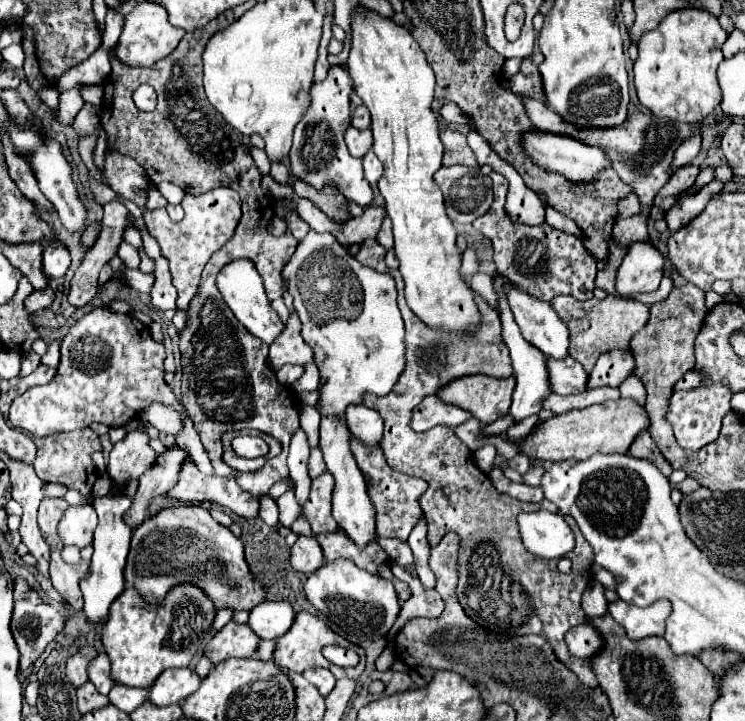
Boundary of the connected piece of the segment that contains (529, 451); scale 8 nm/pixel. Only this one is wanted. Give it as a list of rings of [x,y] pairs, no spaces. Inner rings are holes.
[[[619,398],[603,404],[595,404],[583,410],[571,410],[561,416],[553,416],[547,422],[539,424],[535,432],[531,432],[525,440],[517,442],[521,448],[521,454],[529,458],[541,458],[549,462],[557,460],[585,460],[591,458],[593,454],[625,454],[633,440],[645,432],[651,426],[649,414],[641,404],[635,404],[631,398]]]

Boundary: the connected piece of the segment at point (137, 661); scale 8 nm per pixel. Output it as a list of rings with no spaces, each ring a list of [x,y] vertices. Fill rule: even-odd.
[[[175,586],[161,604],[149,606],[135,588],[123,590],[109,608],[101,642],[111,660],[111,680],[131,688],[149,688],[167,668],[185,668],[205,644],[215,610],[197,586]]]

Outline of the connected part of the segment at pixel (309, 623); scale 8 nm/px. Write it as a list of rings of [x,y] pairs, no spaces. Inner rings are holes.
[[[299,612],[299,614],[295,616],[295,620],[293,620],[293,626],[291,626],[281,638],[275,640],[273,662],[279,664],[281,668],[293,670],[293,672],[305,672],[307,668],[327,668],[327,670],[333,672],[335,678],[357,678],[357,676],[363,672],[363,668],[365,668],[365,652],[363,652],[359,646],[355,646],[355,644],[347,642],[345,638],[337,636],[321,618],[317,618],[317,616],[309,614],[309,612]],[[327,644],[339,644],[339,646],[357,650],[357,654],[361,656],[359,666],[357,666],[357,668],[339,668],[339,666],[333,666],[331,662],[327,662],[327,660],[323,658],[323,654],[321,654],[321,648],[327,646]]]

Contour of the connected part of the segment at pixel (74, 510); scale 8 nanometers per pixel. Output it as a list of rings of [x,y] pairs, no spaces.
[[[91,504],[69,506],[63,520],[59,522],[59,536],[63,544],[75,544],[79,548],[91,544],[93,530],[97,526],[97,514]]]

